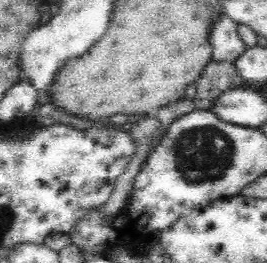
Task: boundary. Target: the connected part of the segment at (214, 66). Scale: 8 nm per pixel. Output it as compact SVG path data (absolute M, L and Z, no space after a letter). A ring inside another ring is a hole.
M214 60L207 64L203 75L194 84L197 90L193 98L195 108L210 111L223 92L244 87L233 63Z

